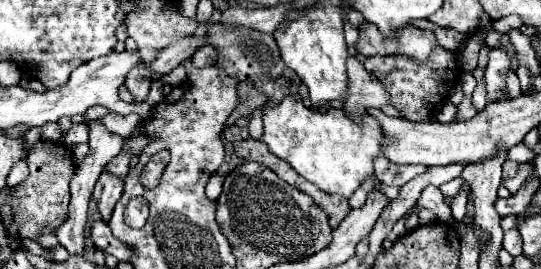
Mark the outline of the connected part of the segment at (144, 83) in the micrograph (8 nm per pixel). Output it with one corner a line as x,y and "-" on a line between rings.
140,63
140,65
136,65
128,75
126,75
126,87
128,87
128,91
134,95
134,99
138,101
138,103
142,103
142,101
146,101
146,97
148,97
148,91
150,91
150,71
148,71
148,67
144,65
144,63

